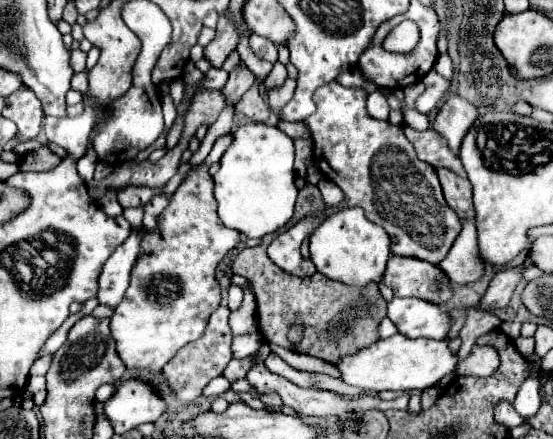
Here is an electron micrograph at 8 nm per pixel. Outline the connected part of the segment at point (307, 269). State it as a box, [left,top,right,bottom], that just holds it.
[268,216,322,276]

